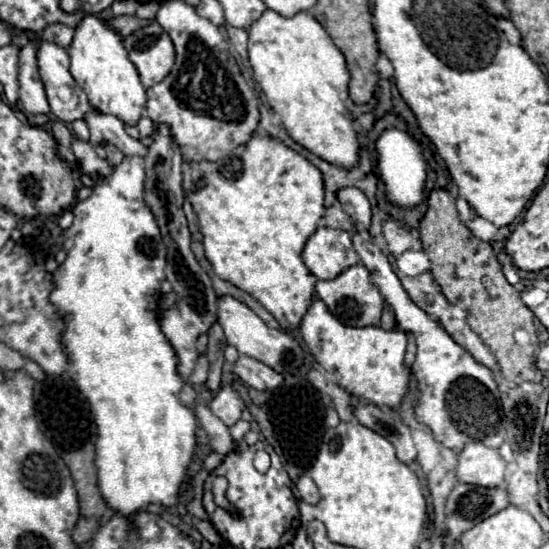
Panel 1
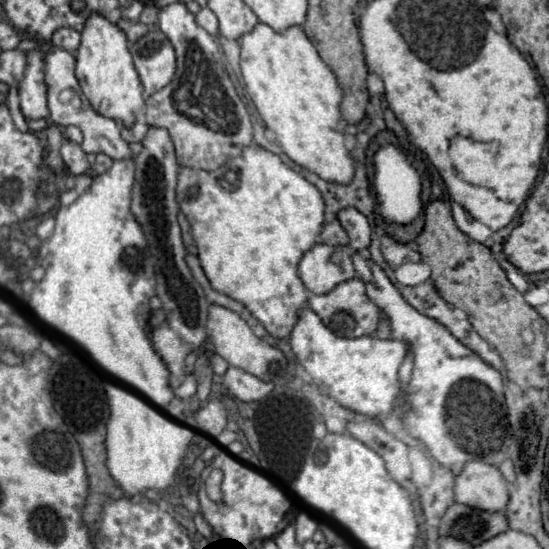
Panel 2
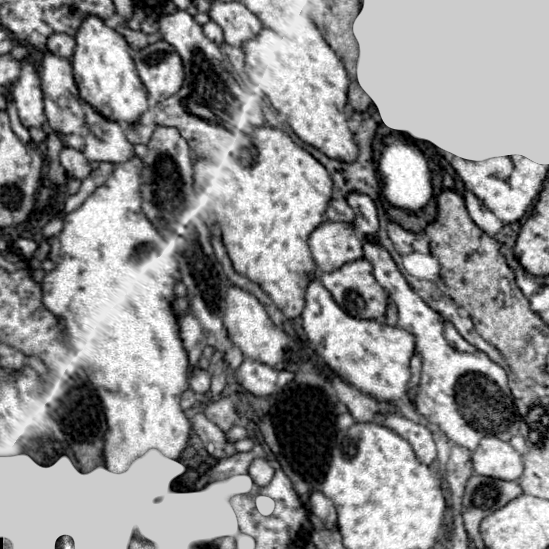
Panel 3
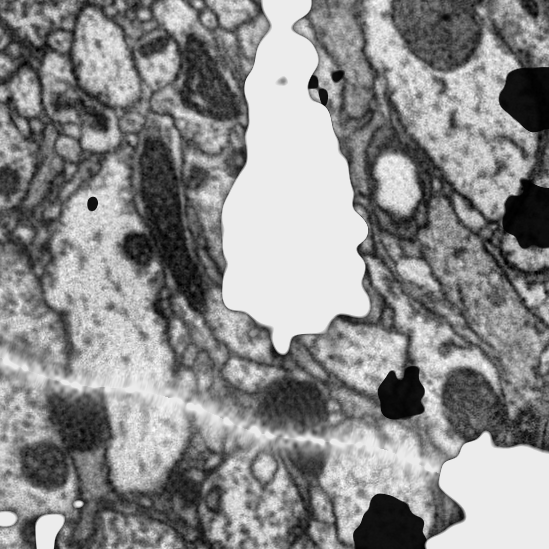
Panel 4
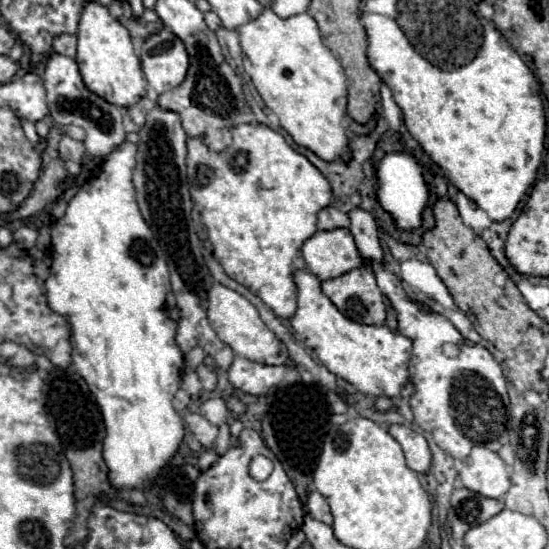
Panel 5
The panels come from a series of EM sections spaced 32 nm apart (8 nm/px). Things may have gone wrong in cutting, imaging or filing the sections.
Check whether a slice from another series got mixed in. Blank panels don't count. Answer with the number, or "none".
none

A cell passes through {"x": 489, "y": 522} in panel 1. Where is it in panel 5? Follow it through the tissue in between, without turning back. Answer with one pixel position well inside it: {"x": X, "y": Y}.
{"x": 510, "y": 542}

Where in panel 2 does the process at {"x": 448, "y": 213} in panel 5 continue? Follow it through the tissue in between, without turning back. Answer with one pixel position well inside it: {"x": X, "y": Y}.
{"x": 464, "y": 270}

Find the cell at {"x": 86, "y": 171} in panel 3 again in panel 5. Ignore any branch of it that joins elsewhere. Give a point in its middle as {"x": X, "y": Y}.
{"x": 70, "y": 148}

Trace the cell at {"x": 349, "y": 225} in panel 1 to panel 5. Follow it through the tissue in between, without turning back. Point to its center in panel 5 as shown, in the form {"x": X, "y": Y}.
{"x": 329, "y": 218}

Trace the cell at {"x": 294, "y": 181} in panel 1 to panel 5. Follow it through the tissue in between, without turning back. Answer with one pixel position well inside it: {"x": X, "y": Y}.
{"x": 260, "y": 200}

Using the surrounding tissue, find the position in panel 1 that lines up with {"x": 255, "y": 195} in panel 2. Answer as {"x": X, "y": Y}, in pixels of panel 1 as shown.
{"x": 258, "y": 179}

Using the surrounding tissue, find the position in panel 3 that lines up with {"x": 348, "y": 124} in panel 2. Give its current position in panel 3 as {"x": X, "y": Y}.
{"x": 354, "y": 109}

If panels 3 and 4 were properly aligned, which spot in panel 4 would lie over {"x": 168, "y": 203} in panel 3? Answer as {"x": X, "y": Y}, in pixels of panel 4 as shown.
{"x": 158, "y": 196}

